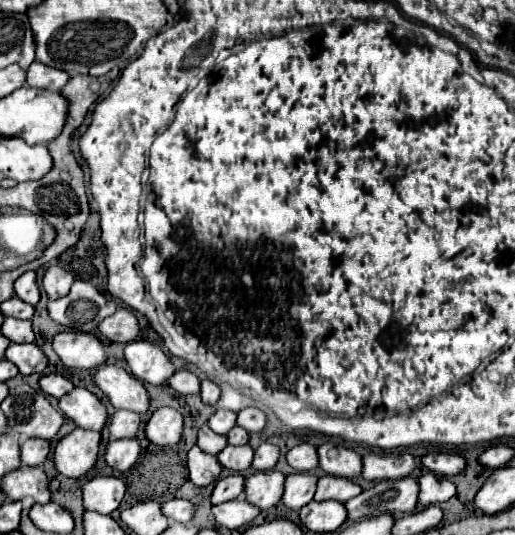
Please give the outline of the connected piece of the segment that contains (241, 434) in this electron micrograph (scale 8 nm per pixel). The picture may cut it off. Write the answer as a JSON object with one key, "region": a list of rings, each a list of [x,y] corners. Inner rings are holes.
{"region":[[[232,427],[226,433],[226,439],[228,439],[228,445],[246,445],[248,443],[248,433],[246,433],[246,429]]]}

